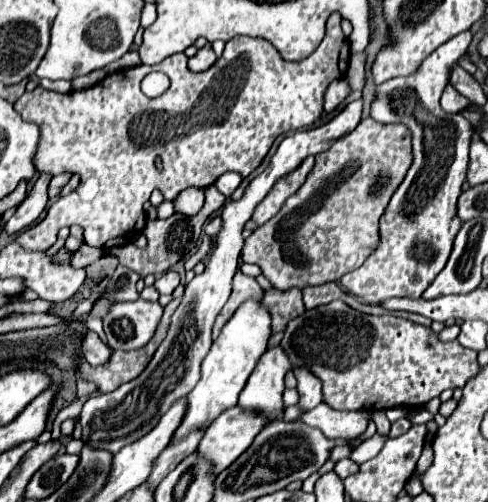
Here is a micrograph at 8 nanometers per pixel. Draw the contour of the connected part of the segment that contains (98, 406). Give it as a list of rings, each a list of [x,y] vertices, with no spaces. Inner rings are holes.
[[[352,101],[332,121],[288,135],[280,143],[270,165],[248,185],[244,197],[240,201],[228,203],[222,209],[224,227],[214,241],[214,251],[210,253],[206,261],[206,271],[202,275],[196,275],[186,285],[182,303],[172,315],[168,335],[156,349],[154,357],[150,359],[142,375],[138,375],[130,383],[120,385],[112,393],[100,393],[98,397],[90,397],[84,403],[82,413],[80,413],[80,423],[82,423],[82,439],[86,445],[90,445],[92,449],[106,449],[110,453],[120,451],[124,445],[130,445],[136,439],[144,437],[154,425],[158,425],[160,417],[170,409],[174,401],[178,401],[180,397],[188,395],[190,389],[194,389],[194,385],[200,379],[200,363],[212,345],[210,333],[212,333],[214,319],[222,311],[222,307],[226,305],[232,293],[232,277],[236,273],[238,255],[244,245],[244,239],[240,235],[244,229],[244,223],[252,217],[254,207],[266,197],[266,193],[272,189],[272,185],[280,177],[296,169],[308,155],[318,155],[330,149],[330,145],[336,139],[350,133],[360,123],[360,115],[362,115],[362,101]]]

